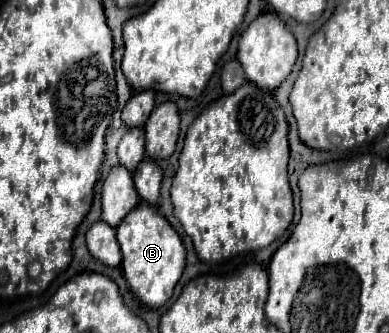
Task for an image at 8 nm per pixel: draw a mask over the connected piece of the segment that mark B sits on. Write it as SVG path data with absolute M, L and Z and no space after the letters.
M140 201L140 205L136 205L136 209L132 209L116 227L116 239L122 249L122 273L132 293L148 307L164 305L172 297L186 261L182 239L174 227L158 213L156 207Z

